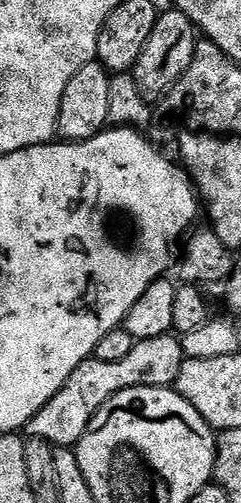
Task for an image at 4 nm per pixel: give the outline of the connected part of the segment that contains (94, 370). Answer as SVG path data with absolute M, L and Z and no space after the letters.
M174 333L165 336L153 336L153 340L141 340L135 343L133 352L110 364L105 360L97 360L94 356L87 358L77 368L73 368L73 376L65 380L65 384L29 420L25 428L27 438L40 438L56 448L74 448L81 440L85 428L93 420L93 416L117 392L137 388L138 386L166 386L174 387L177 372L181 372L181 364L185 361L182 341Z

